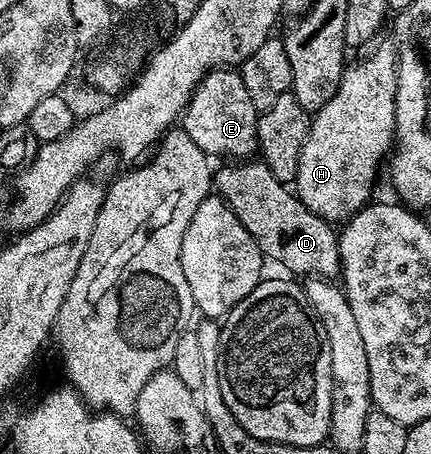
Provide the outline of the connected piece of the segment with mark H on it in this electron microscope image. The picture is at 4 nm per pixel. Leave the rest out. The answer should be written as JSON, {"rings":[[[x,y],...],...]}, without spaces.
{"rings":[[[392,46],[376,47],[372,48],[374,51],[366,59],[361,59],[358,63],[350,62],[346,66],[339,89],[335,89],[335,97],[331,97],[331,101],[327,101],[327,105],[323,105],[323,109],[312,116],[309,132],[299,153],[295,194],[304,207],[326,221],[352,217],[370,202],[369,194],[373,191],[377,170],[380,169],[381,162],[383,167],[395,143],[397,52]]]}

